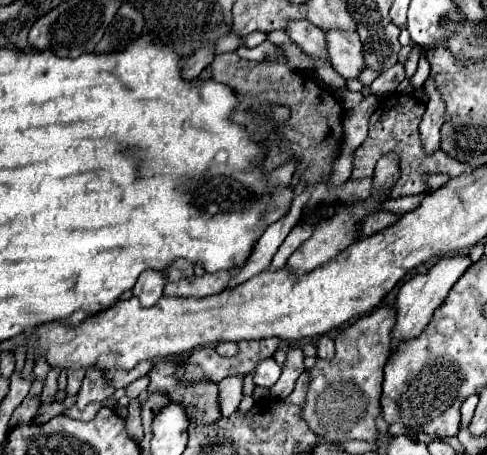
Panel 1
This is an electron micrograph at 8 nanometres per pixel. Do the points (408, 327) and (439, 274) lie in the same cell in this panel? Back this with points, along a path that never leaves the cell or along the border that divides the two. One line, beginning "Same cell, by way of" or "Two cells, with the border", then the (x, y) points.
Same cell, by way of (407, 323)

